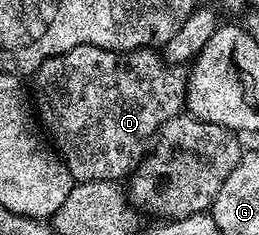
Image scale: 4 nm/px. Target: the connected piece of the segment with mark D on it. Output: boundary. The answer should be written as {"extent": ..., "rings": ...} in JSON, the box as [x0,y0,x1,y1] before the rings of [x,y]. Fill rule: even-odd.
{"extent":[32,45,187,183],"rings":[[[81,45],[44,62],[32,75],[32,105],[49,140],[68,167],[71,178],[75,182],[118,183],[122,176],[123,180],[133,173],[146,156],[148,146],[155,140],[162,124],[179,116],[187,108],[187,74],[181,72],[183,70],[179,66],[167,62],[165,56],[153,48],[118,53],[115,49]]]}

